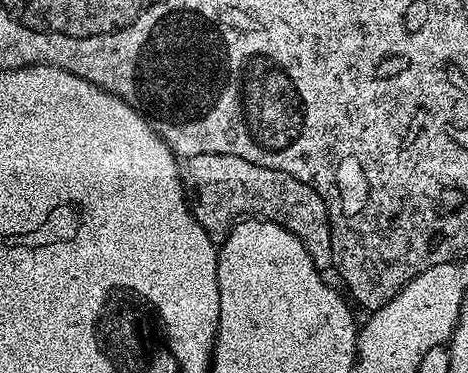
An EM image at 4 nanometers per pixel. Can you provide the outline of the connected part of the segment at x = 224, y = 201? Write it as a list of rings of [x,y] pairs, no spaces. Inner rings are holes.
[[[205,154],[185,159],[181,163],[180,173],[182,187],[186,189],[186,200],[190,203],[190,211],[196,216],[200,228],[204,228],[204,232],[208,232],[212,239],[225,238],[234,223],[253,216],[255,212],[270,214],[270,208],[274,206],[284,206],[282,210],[290,212],[290,218],[282,220],[282,227],[292,232],[292,236],[299,238],[304,234],[308,236],[308,230],[312,232],[314,222],[308,222],[308,216],[318,216],[316,226],[320,230],[318,234],[322,234],[324,240],[330,235],[330,224],[324,224],[324,218],[330,218],[326,202],[311,186],[296,180],[296,176],[288,172],[264,168],[260,164],[248,164],[248,160],[240,160],[240,156]],[[278,192],[282,192],[280,198]]]

